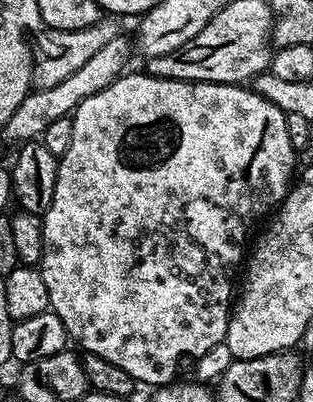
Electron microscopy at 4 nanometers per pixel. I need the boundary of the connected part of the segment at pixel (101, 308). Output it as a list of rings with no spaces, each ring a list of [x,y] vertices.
[[[130,70],[119,76],[116,82],[112,82],[112,86],[100,90],[100,94],[92,94],[92,98],[84,98],[84,102],[80,102],[80,106],[74,109],[72,115],[74,117],[74,121],[72,122],[72,142],[69,144],[68,150],[64,150],[64,154],[59,159],[58,173],[56,174],[56,194],[52,194],[52,206],[48,206],[48,210],[42,216],[44,250],[42,251],[42,263],[40,267],[42,269],[44,283],[48,286],[50,311],[57,314],[60,318],[60,322],[64,322],[67,337],[69,337],[73,343],[75,340],[75,342],[79,344],[77,347],[81,349],[83,353],[99,356],[100,358],[108,358],[108,362],[113,362],[115,366],[120,366],[120,370],[132,374],[132,378],[139,385],[154,384],[153,386],[165,386],[177,377],[174,375],[177,374],[178,367],[180,367],[185,360],[198,360],[201,356],[208,355],[217,344],[219,347],[226,339],[228,322],[232,315],[232,301],[236,296],[236,280],[234,284],[234,275],[236,275],[237,272],[239,275],[240,265],[244,260],[244,252],[242,256],[242,247],[246,244],[246,231],[253,226],[254,220],[260,219],[261,216],[267,215],[266,217],[269,217],[271,213],[277,209],[278,205],[282,203],[282,200],[292,187],[292,177],[295,175],[294,156],[296,156],[296,150],[288,138],[286,113],[282,112],[276,106],[272,106],[272,102],[268,102],[268,98],[264,98],[250,86],[239,86],[236,84],[204,84],[197,80],[169,80],[168,78],[149,75],[142,70],[139,70],[139,72]]]

